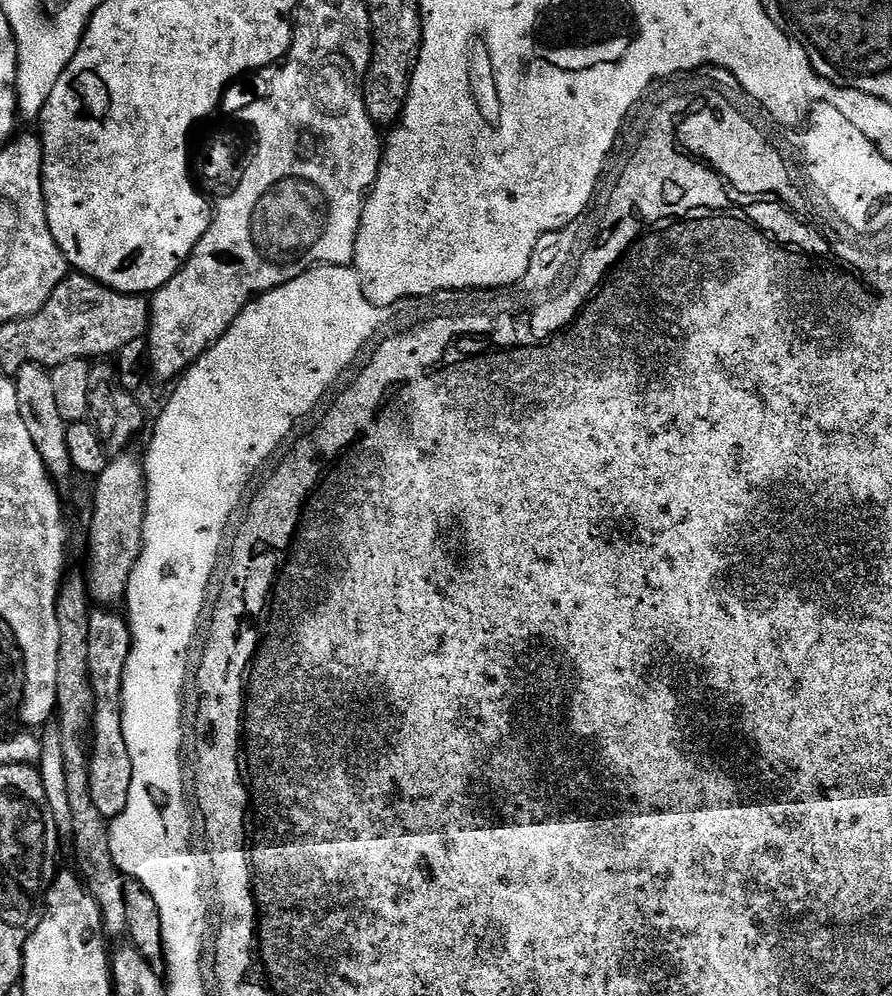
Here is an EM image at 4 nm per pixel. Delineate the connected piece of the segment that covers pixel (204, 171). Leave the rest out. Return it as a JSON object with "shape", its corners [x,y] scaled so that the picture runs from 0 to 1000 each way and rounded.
{"shape":[[[247,115],[216,118],[215,124],[206,129],[206,158],[213,162],[214,176],[222,182],[229,196],[239,202],[253,199],[268,185],[275,184],[287,151],[287,137],[281,126],[275,122],[256,124],[254,118]]]}

